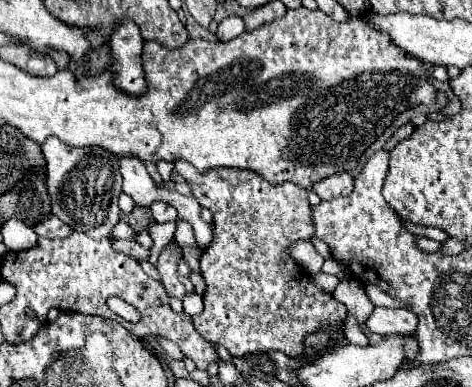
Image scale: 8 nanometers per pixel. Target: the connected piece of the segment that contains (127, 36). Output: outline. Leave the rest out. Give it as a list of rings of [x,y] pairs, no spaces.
[[[123,19],[121,25],[113,31],[111,39],[107,41],[113,53],[113,67],[111,71],[117,75],[115,85],[119,85],[125,93],[145,93],[145,77],[141,71],[141,49],[143,49],[143,37],[139,33],[139,27]]]

